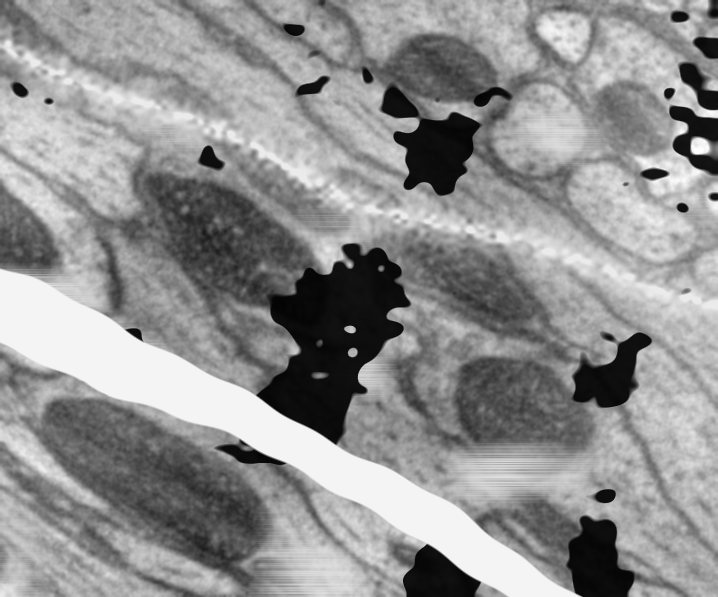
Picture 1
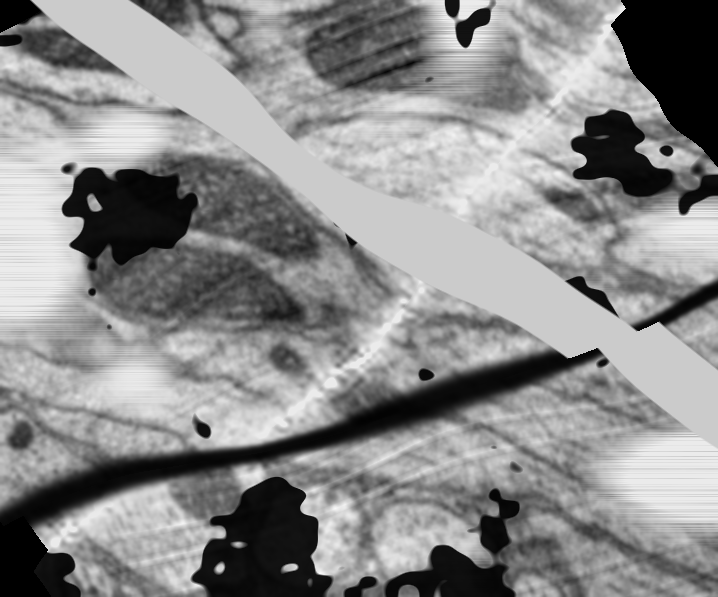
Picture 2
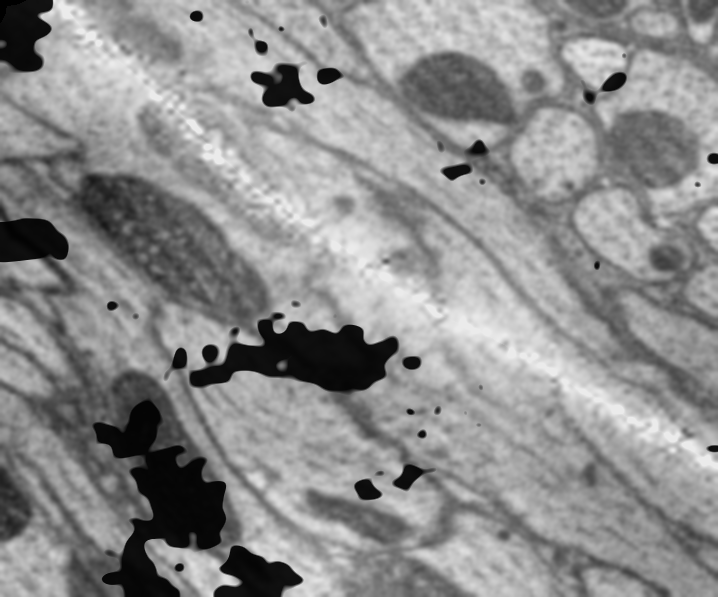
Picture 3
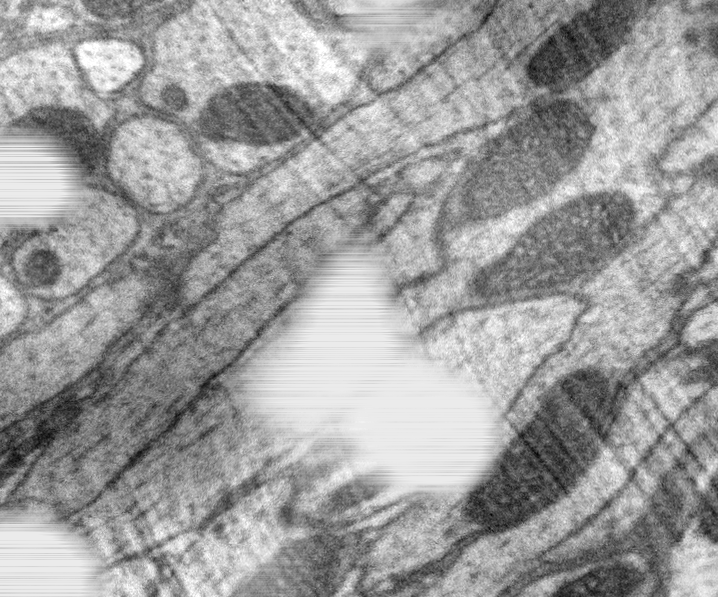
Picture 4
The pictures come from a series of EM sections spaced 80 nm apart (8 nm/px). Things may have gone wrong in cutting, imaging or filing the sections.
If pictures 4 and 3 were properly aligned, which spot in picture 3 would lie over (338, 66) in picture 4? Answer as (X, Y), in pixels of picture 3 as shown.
(383, 37)

